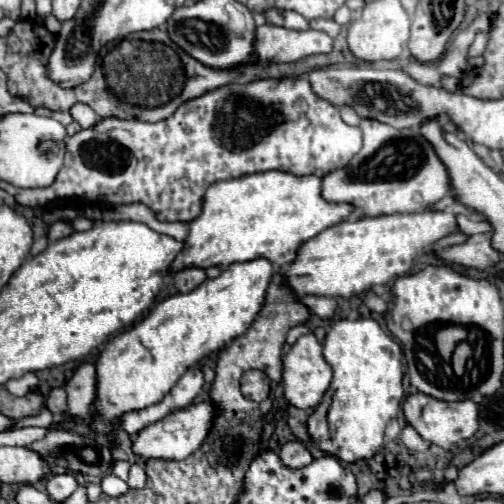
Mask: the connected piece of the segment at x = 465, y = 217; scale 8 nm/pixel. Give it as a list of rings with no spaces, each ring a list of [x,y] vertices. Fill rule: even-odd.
[[[458,214],[456,216],[456,224],[458,224],[458,232],[462,234],[480,234],[480,232],[488,232],[490,230],[490,224],[486,220],[482,220],[480,216],[476,214]]]

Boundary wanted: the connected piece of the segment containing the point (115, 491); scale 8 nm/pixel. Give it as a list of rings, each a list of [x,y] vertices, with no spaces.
[[[108,474],[108,476],[102,478],[100,488],[102,488],[102,492],[108,494],[108,496],[122,496],[122,494],[126,494],[126,492],[130,490],[124,480],[120,480],[120,478],[112,476],[112,474]]]

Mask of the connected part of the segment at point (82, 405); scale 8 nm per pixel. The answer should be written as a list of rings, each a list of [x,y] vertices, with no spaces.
[[[86,362],[82,364],[70,380],[64,382],[64,390],[68,394],[68,412],[70,416],[84,420],[90,410],[96,396],[96,370],[94,364]]]

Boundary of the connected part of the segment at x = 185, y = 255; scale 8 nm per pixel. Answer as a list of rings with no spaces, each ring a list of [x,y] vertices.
[[[272,170],[216,182],[204,194],[200,216],[190,220],[188,238],[182,252],[170,264],[170,272],[186,268],[206,270],[210,266],[224,270],[230,264],[256,258],[266,258],[274,266],[288,266],[302,242],[346,220],[352,210],[350,204],[328,204],[320,196],[318,176],[296,178],[288,172]]]

